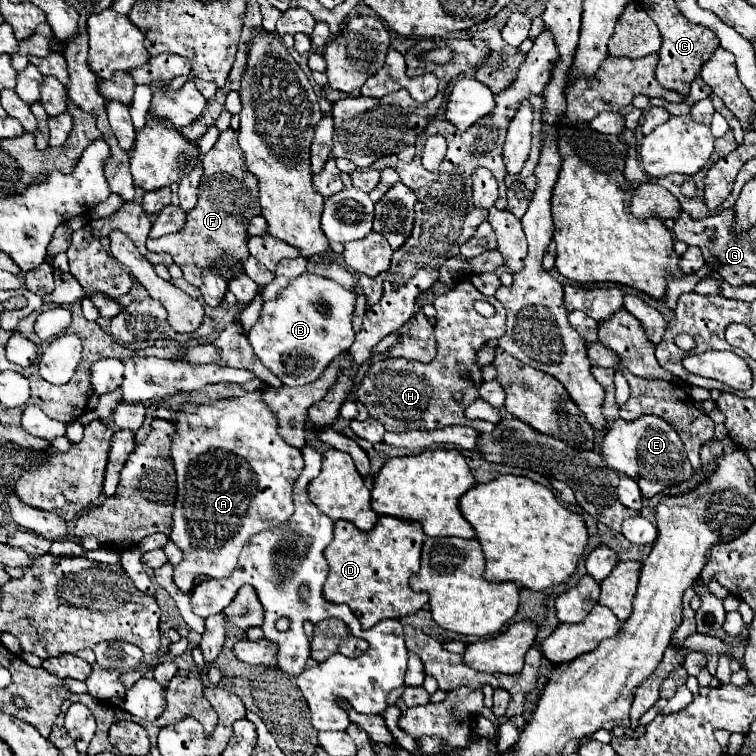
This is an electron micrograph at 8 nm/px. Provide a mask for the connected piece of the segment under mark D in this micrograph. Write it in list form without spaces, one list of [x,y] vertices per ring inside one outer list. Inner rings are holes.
[[[378,516],[372,530],[362,532],[352,522],[334,522],[334,542],[328,544],[324,556],[330,572],[324,582],[324,598],[332,604],[346,604],[360,620],[362,628],[372,628],[386,618],[404,618],[418,612],[426,602],[426,592],[414,592],[408,586],[410,576],[420,568],[420,550],[426,534],[418,522],[402,522]]]

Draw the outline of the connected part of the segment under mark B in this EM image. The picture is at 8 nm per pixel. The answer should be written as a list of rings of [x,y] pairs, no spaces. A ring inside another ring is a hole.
[[[304,272],[302,276],[294,278],[272,302],[264,302],[258,322],[248,332],[248,342],[254,348],[256,356],[262,360],[262,364],[274,376],[278,376],[284,386],[304,386],[304,384],[310,384],[310,382],[314,382],[314,380],[318,380],[322,376],[326,366],[340,352],[344,352],[344,350],[348,350],[352,346],[352,342],[354,342],[352,312],[354,312],[356,298],[358,298],[356,290],[348,290],[348,288],[340,286],[338,282],[334,282],[330,278],[322,278],[322,276]],[[314,298],[324,298],[328,302],[328,306],[330,306],[328,318],[322,318],[322,314],[318,310],[314,310]]]

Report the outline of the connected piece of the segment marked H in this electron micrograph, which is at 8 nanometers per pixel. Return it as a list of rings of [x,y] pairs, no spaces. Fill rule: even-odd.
[[[458,282],[448,294],[442,294],[434,300],[436,306],[436,340],[438,340],[438,356],[424,364],[404,358],[386,358],[378,356],[370,370],[366,372],[362,384],[356,390],[356,396],[368,408],[370,416],[380,420],[386,430],[406,432],[406,430],[436,430],[448,424],[466,424],[476,428],[478,432],[490,432],[494,428],[486,428],[486,422],[466,420],[464,410],[470,402],[480,398],[482,366],[478,364],[478,350],[490,340],[500,338],[506,332],[506,310],[492,296],[486,298],[470,282]],[[488,300],[496,308],[496,316],[484,318],[476,312],[474,302]],[[458,390],[464,394],[462,402],[452,398],[452,392]]]

